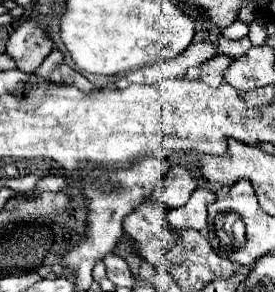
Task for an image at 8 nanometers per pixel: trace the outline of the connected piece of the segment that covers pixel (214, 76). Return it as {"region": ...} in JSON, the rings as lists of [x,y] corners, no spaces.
{"region":[[[216,55],[214,59],[210,59],[210,63],[202,63],[202,67],[192,67],[190,71],[186,71],[186,79],[194,79],[194,81],[204,81],[210,87],[218,87],[218,83],[222,83],[222,73],[224,69],[232,63],[230,57],[226,55]]]}

